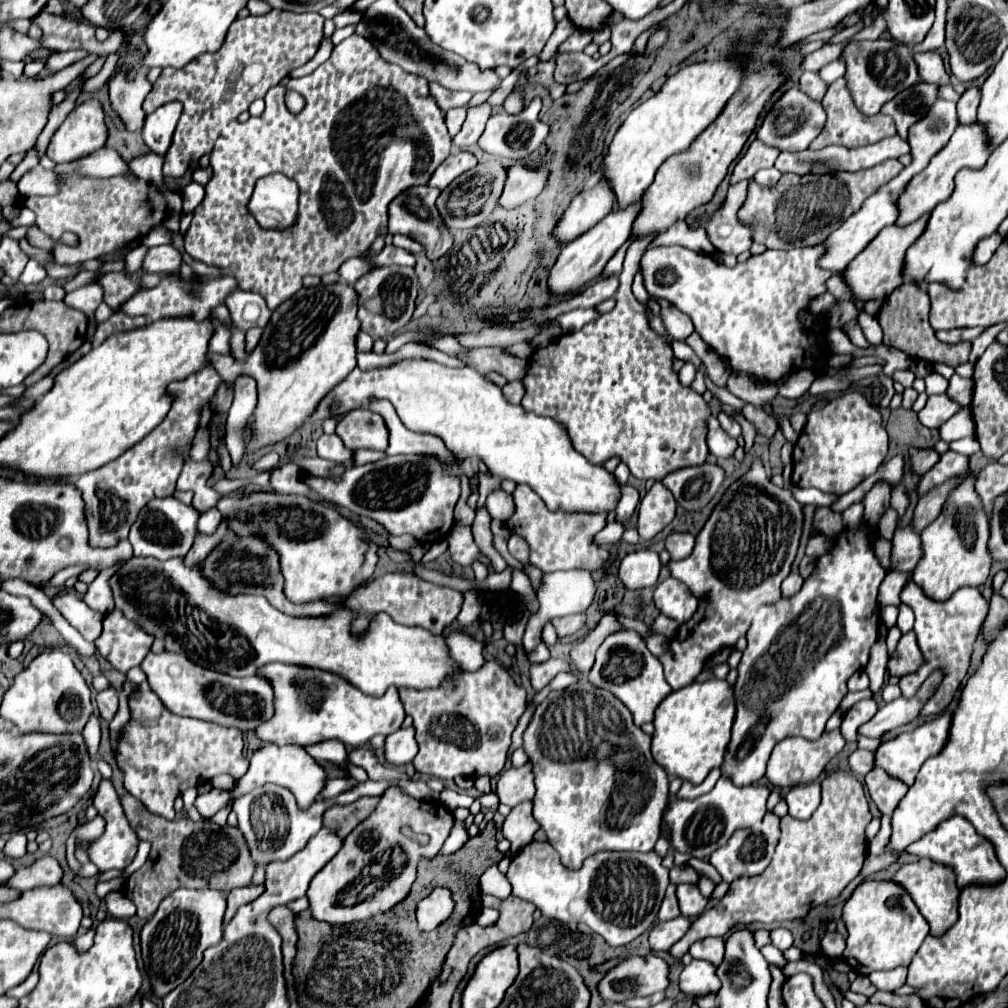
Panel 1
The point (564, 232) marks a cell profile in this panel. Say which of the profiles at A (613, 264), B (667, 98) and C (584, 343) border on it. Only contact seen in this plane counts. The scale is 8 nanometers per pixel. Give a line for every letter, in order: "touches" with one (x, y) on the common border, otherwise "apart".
A: apart
B: touches (611, 189)
C: apart

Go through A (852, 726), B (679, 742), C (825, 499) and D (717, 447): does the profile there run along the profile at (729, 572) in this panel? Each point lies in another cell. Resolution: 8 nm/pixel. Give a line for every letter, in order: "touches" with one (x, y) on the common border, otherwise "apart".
A: apart
B: touches (683, 686)
C: touches (795, 498)
D: apart

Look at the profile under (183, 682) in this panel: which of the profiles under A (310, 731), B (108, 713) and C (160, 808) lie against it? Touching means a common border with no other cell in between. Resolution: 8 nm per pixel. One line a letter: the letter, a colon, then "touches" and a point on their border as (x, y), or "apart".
A: touches (274, 700)
B: apart
C: touches (189, 717)

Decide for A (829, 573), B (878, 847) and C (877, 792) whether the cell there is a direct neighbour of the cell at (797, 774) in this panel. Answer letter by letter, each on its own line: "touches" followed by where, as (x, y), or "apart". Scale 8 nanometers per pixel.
A: touches (786, 738)
B: apart
C: apart

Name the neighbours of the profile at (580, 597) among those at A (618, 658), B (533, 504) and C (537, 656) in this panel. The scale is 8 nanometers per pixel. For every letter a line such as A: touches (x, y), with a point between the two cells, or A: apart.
A: apart
B: touches (568, 569)
C: touches (534, 648)

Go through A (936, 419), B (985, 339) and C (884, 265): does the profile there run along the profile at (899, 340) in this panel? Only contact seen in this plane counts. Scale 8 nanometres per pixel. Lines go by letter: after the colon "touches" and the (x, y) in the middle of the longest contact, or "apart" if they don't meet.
A: apart
B: touches (970, 351)
C: touches (894, 290)

